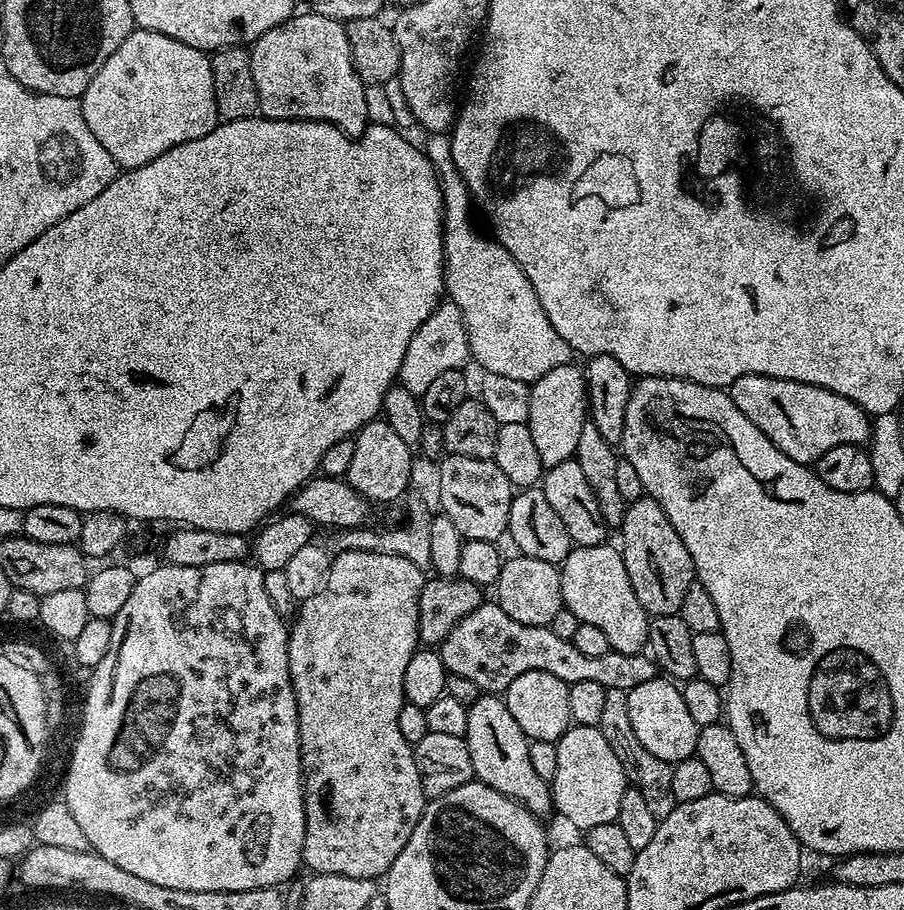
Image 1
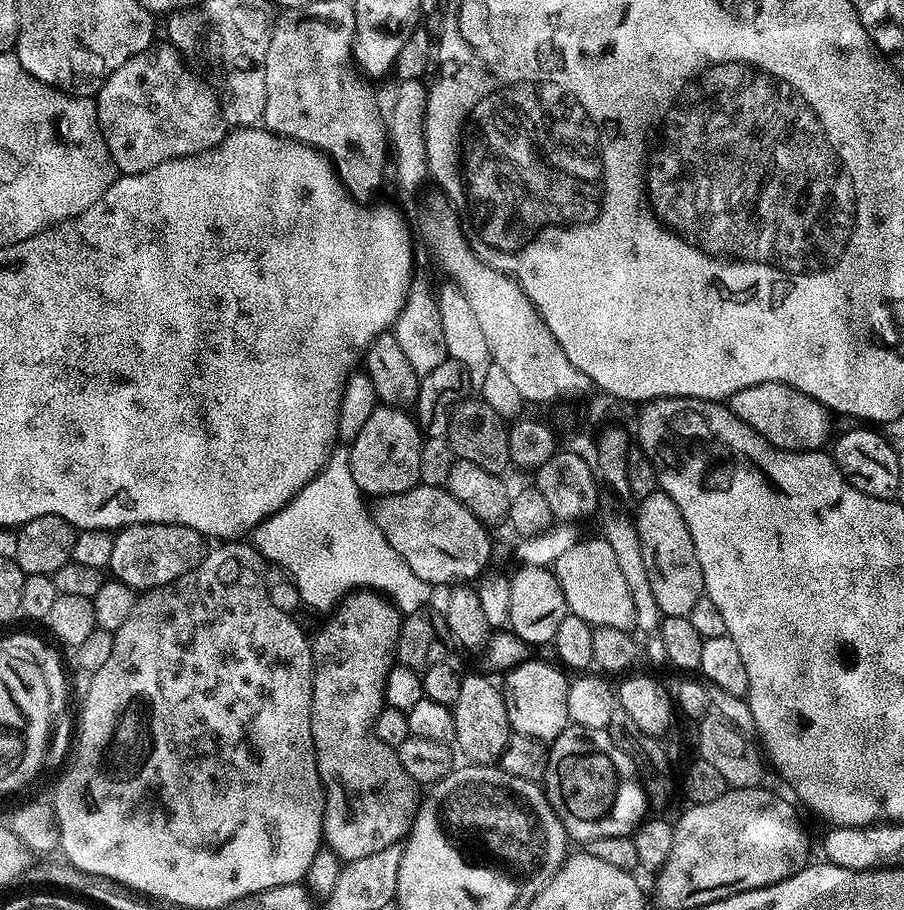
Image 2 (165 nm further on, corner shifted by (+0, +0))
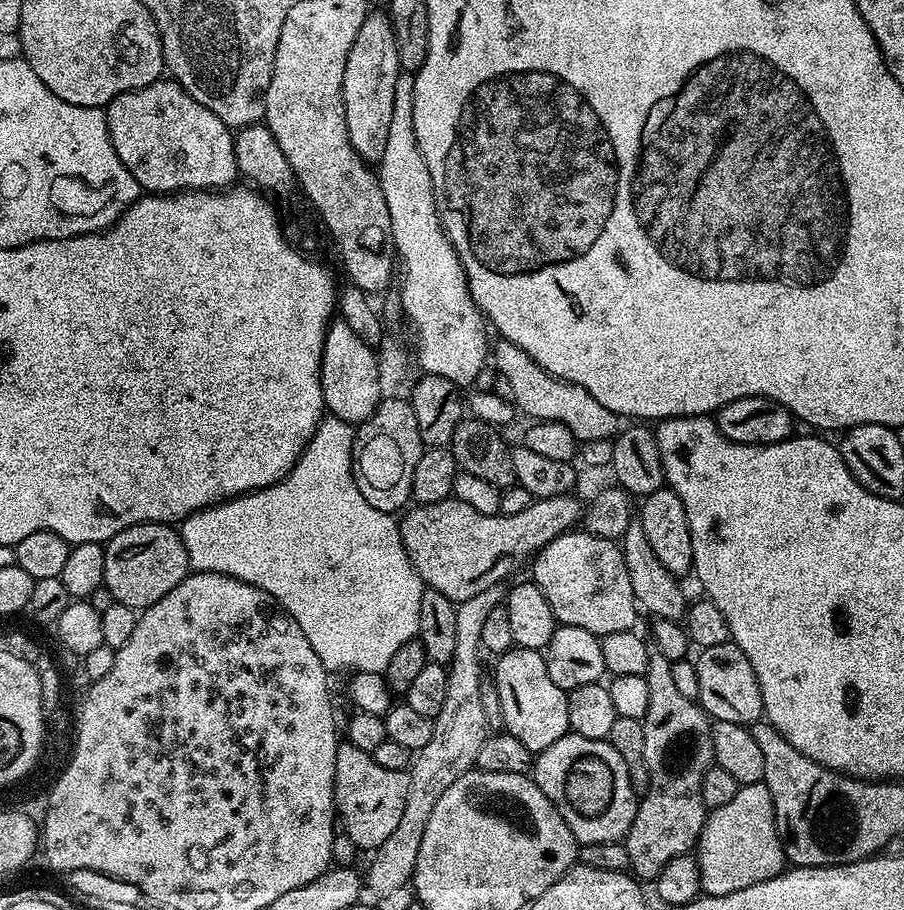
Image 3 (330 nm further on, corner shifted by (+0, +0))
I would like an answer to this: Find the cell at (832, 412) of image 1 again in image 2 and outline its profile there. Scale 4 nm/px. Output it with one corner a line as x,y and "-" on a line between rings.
762,382
758,386
746,386
746,390
738,390
728,397
726,403
739,420
746,422
746,426
785,452
811,452
823,449
829,443
828,409
814,398
785,384

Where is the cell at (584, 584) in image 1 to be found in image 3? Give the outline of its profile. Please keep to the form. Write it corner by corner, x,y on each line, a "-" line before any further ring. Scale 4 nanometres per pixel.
569,530
539,549
532,562
531,583
546,594
557,625
582,626
582,630
590,630
598,637
637,627
636,595
630,590
630,574
626,574
626,562
617,541

